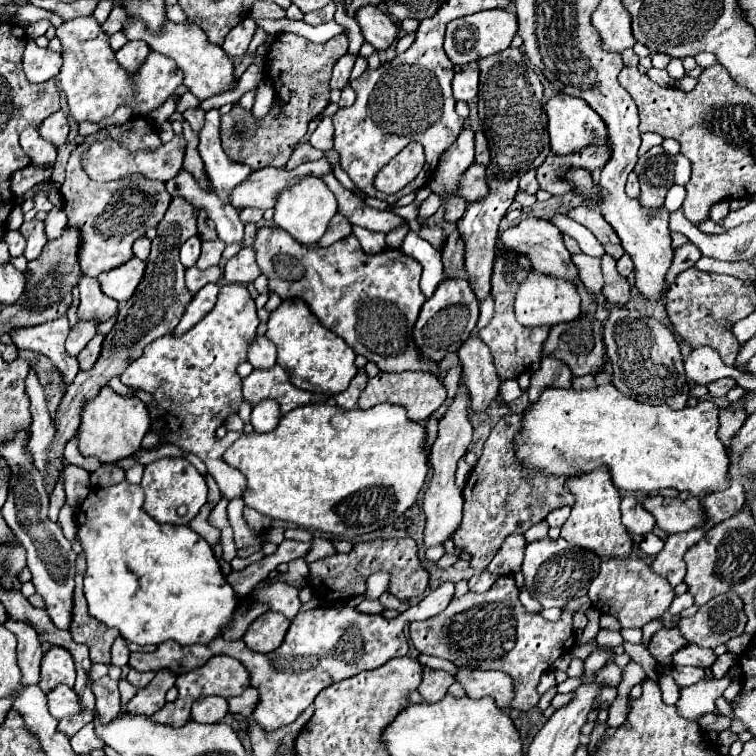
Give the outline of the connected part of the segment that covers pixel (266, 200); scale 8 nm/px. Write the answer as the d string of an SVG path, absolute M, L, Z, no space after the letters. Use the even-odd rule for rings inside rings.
M327 159L303 163L293 171L287 171L283 167L281 169L265 167L261 171L251 173L247 181L239 183L231 191L231 205L237 209L243 209L243 207L269 209L275 205L275 195L279 195L281 189L291 187L293 183L299 183L309 175L315 175L321 179L321 175L329 175L329 173L333 173L333 167L329 165Z

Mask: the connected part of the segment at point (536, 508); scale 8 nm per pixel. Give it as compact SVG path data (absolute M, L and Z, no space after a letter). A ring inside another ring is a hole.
M505 415L495 429L491 431L489 439L485 441L483 455L479 457L477 465L473 467L465 489L465 511L463 523L453 533L453 543L461 547L463 553L471 555L471 567L481 573L493 559L493 555L501 549L501 543L515 533L525 533L529 527L541 523L549 511L561 505L573 505L575 497L565 487L563 479L553 479L545 475L537 475L531 481L521 477L521 465L513 451L513 435L521 427L521 415Z

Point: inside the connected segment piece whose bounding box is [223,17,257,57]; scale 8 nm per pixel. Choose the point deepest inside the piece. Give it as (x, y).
(239, 37)

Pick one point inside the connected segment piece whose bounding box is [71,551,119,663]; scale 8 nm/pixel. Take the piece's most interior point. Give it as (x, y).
(85, 629)

